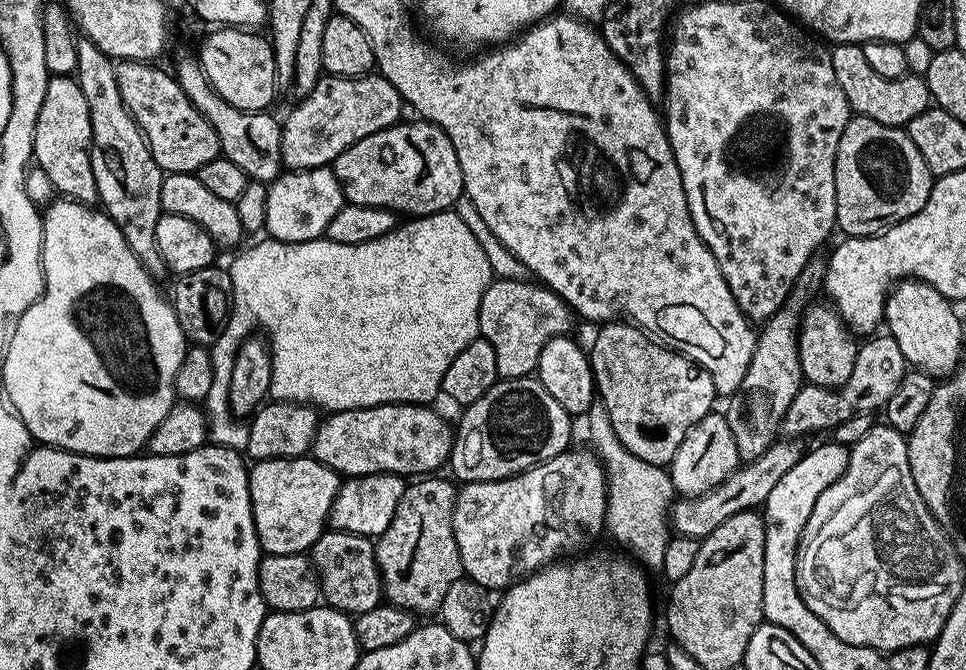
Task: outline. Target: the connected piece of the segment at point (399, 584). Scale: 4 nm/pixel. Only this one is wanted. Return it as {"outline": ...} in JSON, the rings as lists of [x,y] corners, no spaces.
{"outline":[[[432,474],[409,483],[390,526],[374,544],[387,603],[413,614],[440,609],[446,592],[455,580],[461,579],[464,570],[452,521],[458,488],[448,480]]]}

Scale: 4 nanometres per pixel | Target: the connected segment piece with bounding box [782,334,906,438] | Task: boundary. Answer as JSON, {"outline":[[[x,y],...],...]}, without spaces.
{"outline":[[[876,334],[865,340],[868,341],[865,344],[863,341],[857,347],[854,370],[850,370],[850,378],[846,378],[846,382],[838,391],[809,383],[800,387],[784,416],[782,432],[785,437],[800,438],[805,435],[803,432],[824,432],[832,427],[835,429],[838,422],[857,414],[872,414],[875,408],[883,409],[887,405],[904,377],[904,355],[898,348],[898,342],[894,342],[894,338],[887,334]]]}

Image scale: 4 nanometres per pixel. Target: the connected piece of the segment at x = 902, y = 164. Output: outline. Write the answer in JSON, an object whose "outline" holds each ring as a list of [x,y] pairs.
{"outline":[[[853,115],[849,119],[848,125],[842,130],[842,138],[838,142],[838,150],[836,151],[836,165],[834,166],[834,186],[836,187],[836,228],[844,231],[845,237],[850,236],[874,236],[890,228],[892,225],[902,222],[906,218],[910,218],[918,212],[928,201],[928,195],[932,192],[934,177],[932,171],[926,166],[926,162],[922,158],[922,154],[918,154],[918,148],[910,142],[907,131],[903,127],[891,128],[882,122],[874,122],[874,118],[866,118],[865,116]]]}

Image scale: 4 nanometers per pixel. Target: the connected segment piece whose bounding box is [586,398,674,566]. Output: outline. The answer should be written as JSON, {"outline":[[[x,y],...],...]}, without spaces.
{"outline":[[[593,399],[592,405],[588,407],[586,413],[587,420],[588,440],[592,443],[590,445],[591,451],[595,453],[600,463],[603,464],[606,473],[606,487],[608,490],[607,535],[610,534],[618,543],[625,544],[630,551],[637,552],[645,560],[645,562],[643,561],[645,565],[654,564],[654,566],[660,566],[670,539],[670,532],[667,532],[670,524],[669,521],[668,524],[664,521],[664,515],[667,512],[669,515],[670,509],[674,504],[674,489],[671,475],[661,465],[642,462],[642,458],[630,454],[630,450],[626,450],[626,446],[622,446],[618,434],[614,434],[614,426],[610,422],[610,414],[606,414],[606,406],[600,399]]]}

